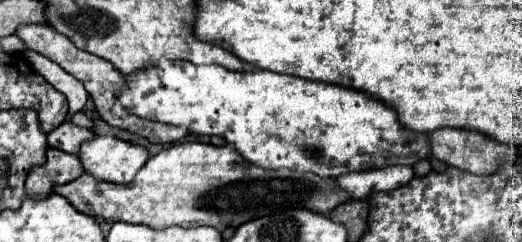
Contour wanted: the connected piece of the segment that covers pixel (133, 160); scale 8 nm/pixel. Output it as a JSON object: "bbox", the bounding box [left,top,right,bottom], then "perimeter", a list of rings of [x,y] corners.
{"bbox":[79,136,149,184],"perimeter":[[[95,136],[81,146],[79,152],[85,172],[105,182],[125,184],[149,160],[149,150],[141,144],[121,140],[117,136]]]}

